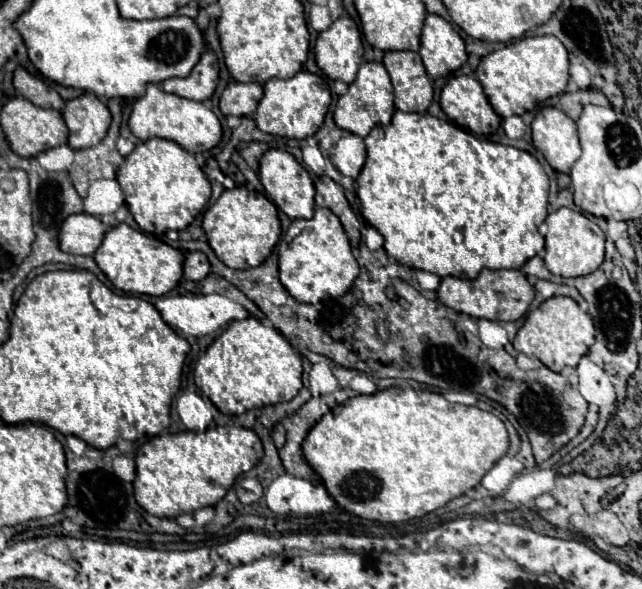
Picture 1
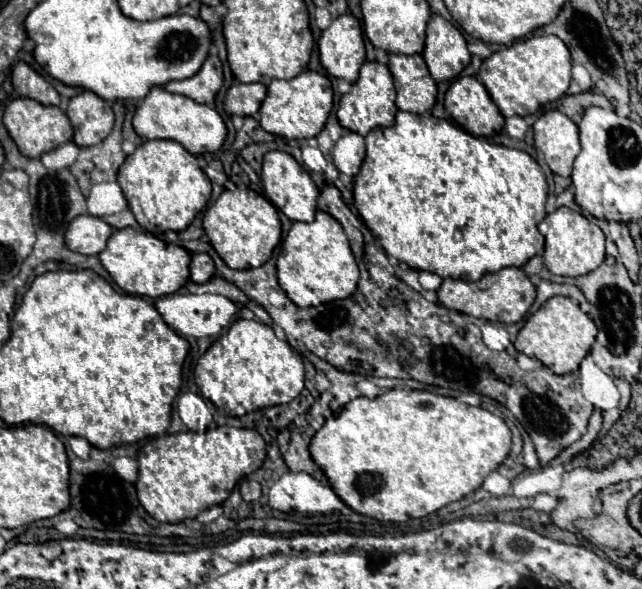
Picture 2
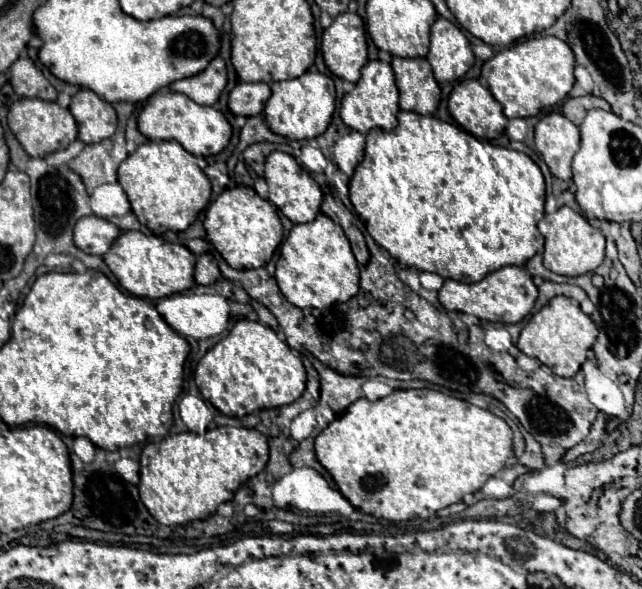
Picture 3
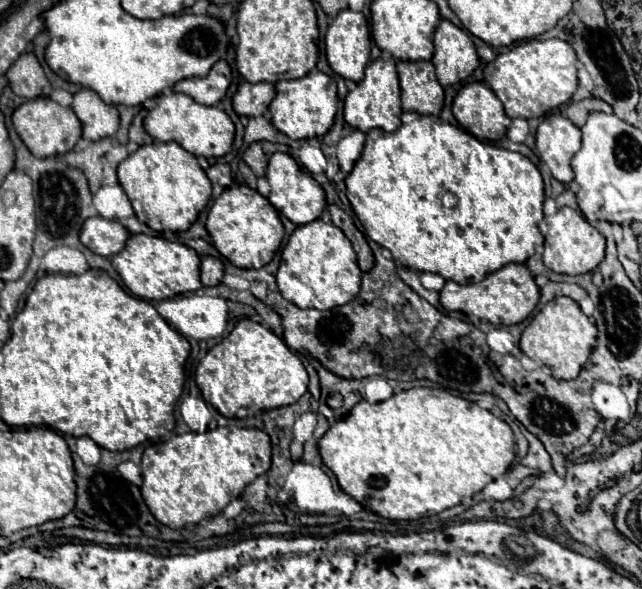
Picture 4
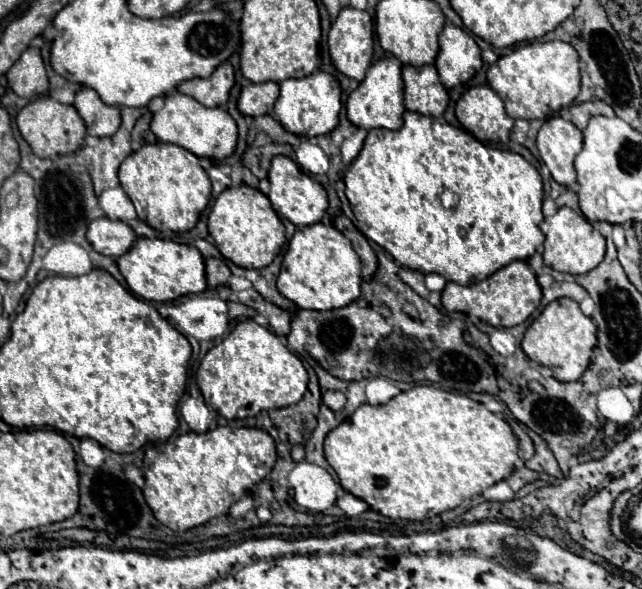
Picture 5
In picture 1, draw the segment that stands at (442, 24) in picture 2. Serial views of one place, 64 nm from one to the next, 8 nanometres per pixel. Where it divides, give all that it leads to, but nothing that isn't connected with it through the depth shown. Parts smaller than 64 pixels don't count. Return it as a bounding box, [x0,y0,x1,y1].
[420,14,468,76]

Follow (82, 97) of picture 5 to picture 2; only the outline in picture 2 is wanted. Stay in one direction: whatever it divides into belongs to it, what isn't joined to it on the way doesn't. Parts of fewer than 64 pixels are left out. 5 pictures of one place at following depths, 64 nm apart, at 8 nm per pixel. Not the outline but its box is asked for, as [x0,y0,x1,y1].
[66,90,114,148]

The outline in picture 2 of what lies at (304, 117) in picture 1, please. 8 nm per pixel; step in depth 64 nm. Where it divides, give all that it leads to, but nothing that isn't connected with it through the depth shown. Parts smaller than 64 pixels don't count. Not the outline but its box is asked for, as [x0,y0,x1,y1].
[258,70,334,138]

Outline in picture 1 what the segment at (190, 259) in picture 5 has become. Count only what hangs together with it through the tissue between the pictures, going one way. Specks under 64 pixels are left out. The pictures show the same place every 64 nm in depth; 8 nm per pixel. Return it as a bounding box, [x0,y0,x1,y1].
[94,224,184,296]

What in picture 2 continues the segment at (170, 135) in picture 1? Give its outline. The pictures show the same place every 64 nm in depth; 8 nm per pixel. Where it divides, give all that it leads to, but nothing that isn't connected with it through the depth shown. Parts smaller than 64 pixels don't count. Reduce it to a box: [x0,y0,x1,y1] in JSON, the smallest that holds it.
[132,86,226,154]

